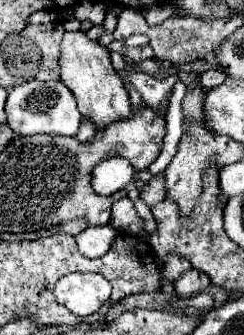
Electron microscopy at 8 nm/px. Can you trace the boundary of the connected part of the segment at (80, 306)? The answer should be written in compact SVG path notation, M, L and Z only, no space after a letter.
M67 274L55 286L55 298L73 314L95 314L111 296L109 282L101 274Z

